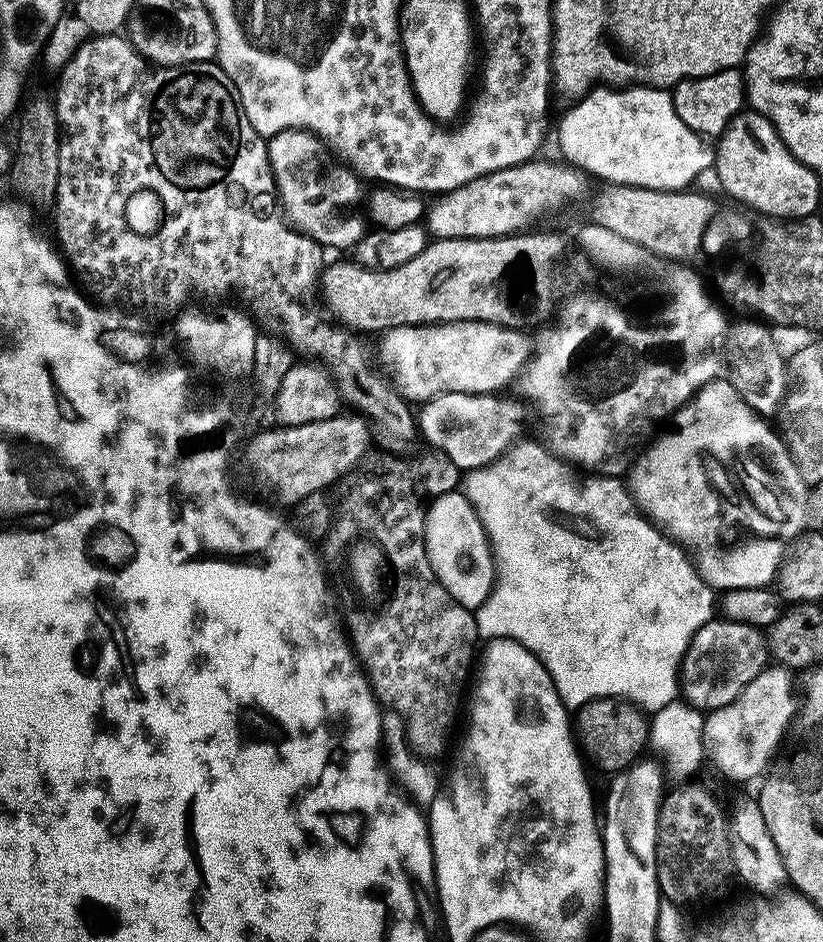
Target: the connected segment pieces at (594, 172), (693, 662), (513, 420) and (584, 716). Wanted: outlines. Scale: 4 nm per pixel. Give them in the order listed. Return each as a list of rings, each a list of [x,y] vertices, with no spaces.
[[[596,86],[579,97],[576,104],[560,120],[560,152],[565,161],[584,169],[591,177],[598,176],[609,185],[629,184],[678,192],[687,189],[714,164],[714,152],[697,132],[692,132],[678,118],[671,91],[647,86]]]
[[[713,618],[692,636],[684,662],[680,665],[680,687],[685,701],[701,710],[721,708],[734,698],[770,660],[770,649],[761,629],[734,620]]]
[[[445,392],[433,396],[418,412],[418,430],[424,439],[428,432],[445,444],[443,455],[462,472],[484,468],[499,461],[520,439],[522,422],[526,418],[526,408],[518,400],[504,398],[502,394]]]
[[[602,696],[584,704],[574,716],[574,732],[583,753],[592,758],[604,772],[624,771],[641,759],[643,748],[649,747],[649,717],[643,708],[627,698]]]

